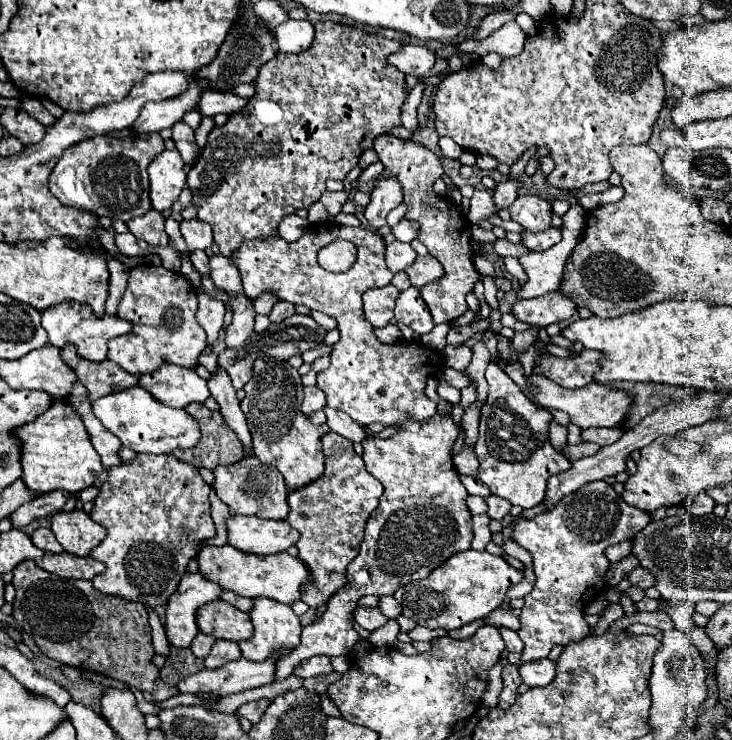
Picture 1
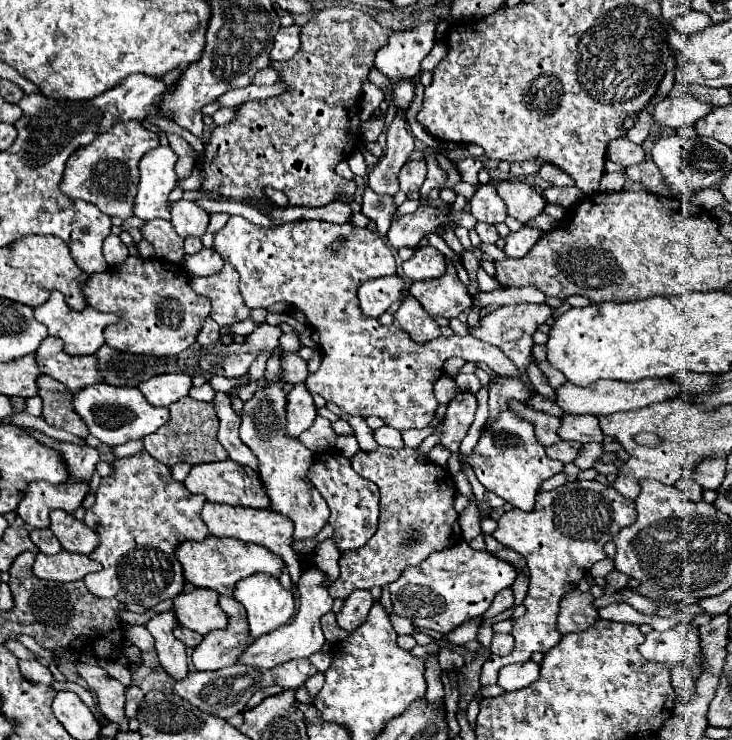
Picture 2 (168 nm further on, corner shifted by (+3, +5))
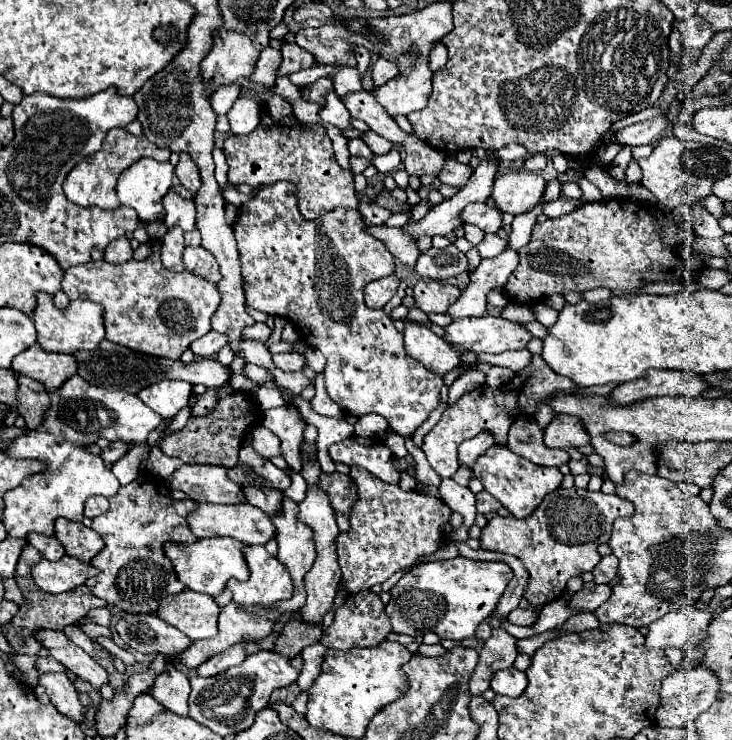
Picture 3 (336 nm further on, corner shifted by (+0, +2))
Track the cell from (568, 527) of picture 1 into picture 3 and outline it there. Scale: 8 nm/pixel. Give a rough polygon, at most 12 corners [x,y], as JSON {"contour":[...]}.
{"contour":[[577,487],[549,493],[527,519],[493,517],[481,549],[529,571],[539,609],[593,571],[597,545],[633,505]]}

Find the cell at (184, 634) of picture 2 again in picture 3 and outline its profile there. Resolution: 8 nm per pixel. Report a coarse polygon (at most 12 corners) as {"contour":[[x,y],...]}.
{"contour":[[123,615],[123,643],[139,653],[177,655],[191,639],[157,615]]}

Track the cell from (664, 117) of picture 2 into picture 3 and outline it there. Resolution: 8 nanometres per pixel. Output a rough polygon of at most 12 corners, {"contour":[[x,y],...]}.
{"contour":[[665,117],[617,131],[621,145],[649,145],[667,129]]}

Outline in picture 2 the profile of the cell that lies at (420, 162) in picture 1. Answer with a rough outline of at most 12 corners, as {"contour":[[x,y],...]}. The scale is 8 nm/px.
{"contour":[[446,258],[446,273],[408,292],[430,316],[458,318],[472,306]]}

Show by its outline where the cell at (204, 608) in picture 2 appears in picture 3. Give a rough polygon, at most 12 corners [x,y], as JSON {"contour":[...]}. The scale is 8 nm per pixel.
{"contour":[[183,589],[157,615],[191,641],[217,635],[219,605]]}

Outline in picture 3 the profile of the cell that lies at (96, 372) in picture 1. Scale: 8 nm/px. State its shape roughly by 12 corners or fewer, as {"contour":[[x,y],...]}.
{"contour":[[37,343],[19,353],[11,367],[43,383],[61,387],[77,373],[71,355],[47,353]]}

